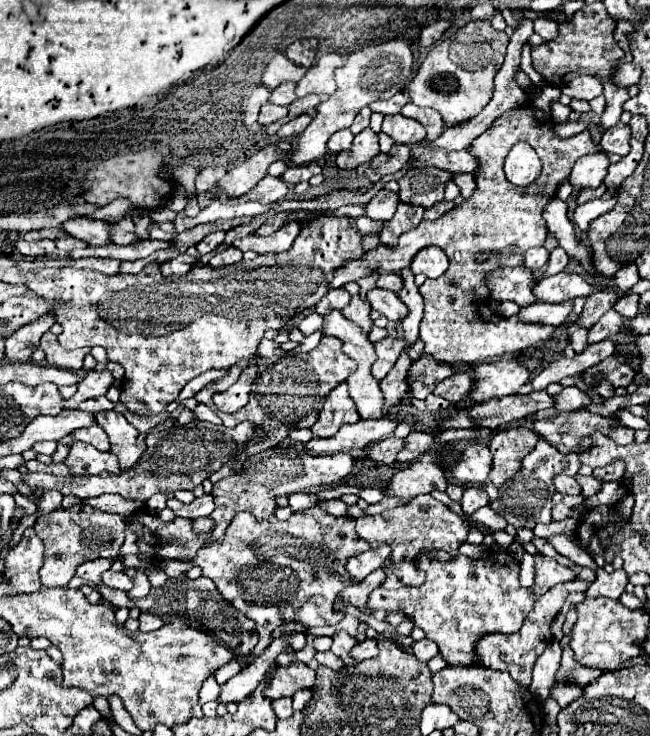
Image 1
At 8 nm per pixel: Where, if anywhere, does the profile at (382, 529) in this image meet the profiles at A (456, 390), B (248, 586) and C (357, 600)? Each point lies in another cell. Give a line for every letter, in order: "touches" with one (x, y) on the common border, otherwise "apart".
A: apart
B: touches (358, 535)
C: touches (385, 575)

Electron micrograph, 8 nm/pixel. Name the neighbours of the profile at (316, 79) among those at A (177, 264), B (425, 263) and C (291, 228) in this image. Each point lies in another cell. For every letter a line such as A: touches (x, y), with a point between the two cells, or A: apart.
A: apart
B: apart
C: apart

